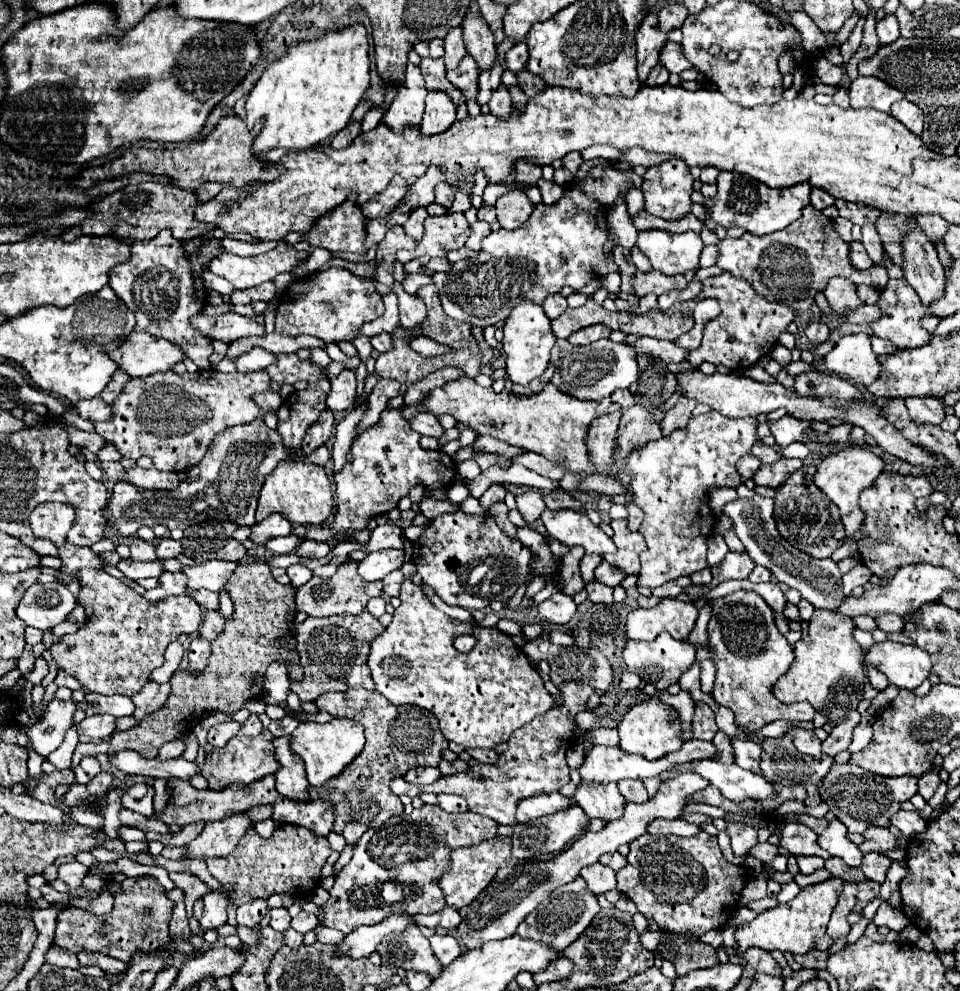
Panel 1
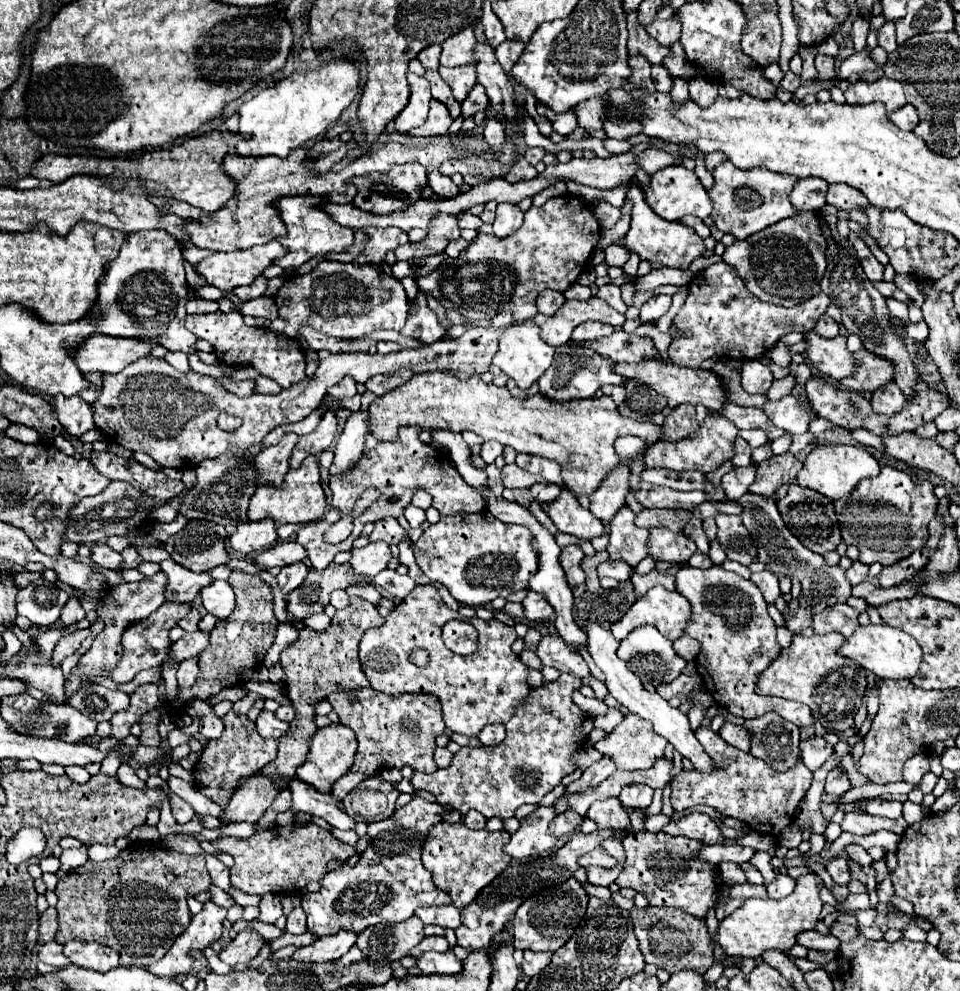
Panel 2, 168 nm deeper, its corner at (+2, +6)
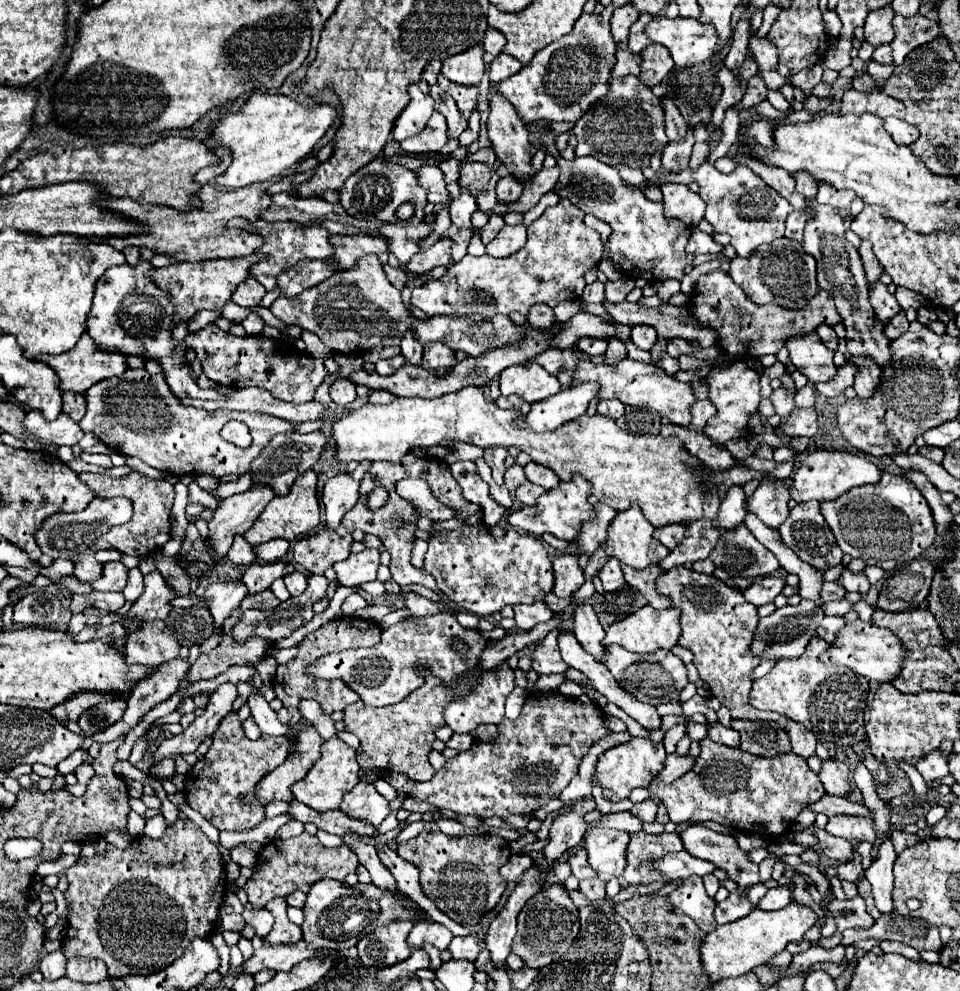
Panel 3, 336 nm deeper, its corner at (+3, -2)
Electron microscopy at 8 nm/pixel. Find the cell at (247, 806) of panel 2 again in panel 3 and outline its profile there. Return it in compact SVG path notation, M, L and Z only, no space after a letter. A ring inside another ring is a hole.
M307 725L295 735L295 743L289 749L289 755L283 765L267 773L257 783L257 799L267 805L273 799L275 801L293 801L291 785L297 783L307 775L307 771L313 767L313 763L321 755L323 739L319 737L317 729L313 725Z

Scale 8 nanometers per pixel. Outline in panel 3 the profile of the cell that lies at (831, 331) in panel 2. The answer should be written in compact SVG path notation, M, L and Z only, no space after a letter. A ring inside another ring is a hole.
M821 325L821 327L817 329L817 333L819 333L819 337L821 337L821 341L823 341L823 345L825 345L827 349L831 349L831 351L837 349L839 339L837 339L833 327L829 327L829 325Z

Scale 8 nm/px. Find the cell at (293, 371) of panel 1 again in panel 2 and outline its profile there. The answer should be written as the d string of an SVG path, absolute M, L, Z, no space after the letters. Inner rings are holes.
M238 311L230 313L204 313L204 315L188 315L186 329L190 329L198 339L206 339L220 361L226 365L248 365L254 367L260 375L274 379L280 387L290 387L298 381L306 379L306 355L304 351L294 345L294 341L284 339L284 333L268 331L266 327L250 327L242 321Z

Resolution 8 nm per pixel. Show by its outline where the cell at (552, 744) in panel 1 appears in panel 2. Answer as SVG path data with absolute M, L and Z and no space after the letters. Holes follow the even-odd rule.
M560 675L558 681L550 681L538 689L532 689L528 697L528 705L516 709L514 717L506 723L506 739L496 747L462 747L452 759L452 765L446 769L438 769L434 777L440 783L440 795L446 797L446 805L460 807L460 813L468 813L470 809L480 811L484 817L514 817L514 811L524 803L538 803L546 793L550 793L566 775L570 775L576 765L572 761L572 753L578 749L578 741L584 741L586 727L592 731L592 717L586 717L580 707L572 701L572 693L582 687L582 679L574 675Z

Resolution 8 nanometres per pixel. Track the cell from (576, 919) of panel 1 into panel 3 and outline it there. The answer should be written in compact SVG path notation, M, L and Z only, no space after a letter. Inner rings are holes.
M551 885L541 889L533 899L525 903L517 917L517 935L513 939L511 951L521 957L527 967L543 969L553 961L561 959L571 947L573 939L579 933L579 913L573 901L569 899L563 885Z

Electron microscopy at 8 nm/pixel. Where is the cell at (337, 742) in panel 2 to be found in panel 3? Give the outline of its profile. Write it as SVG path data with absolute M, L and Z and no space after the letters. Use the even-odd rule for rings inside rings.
M333 737L323 743L321 747L321 759L311 767L311 771L305 775L303 781L297 781L291 787L291 793L297 801L303 805L315 809L315 811L329 811L329 809L339 809L343 795L353 789L359 783L359 763L355 757L355 751L343 743L339 737Z

